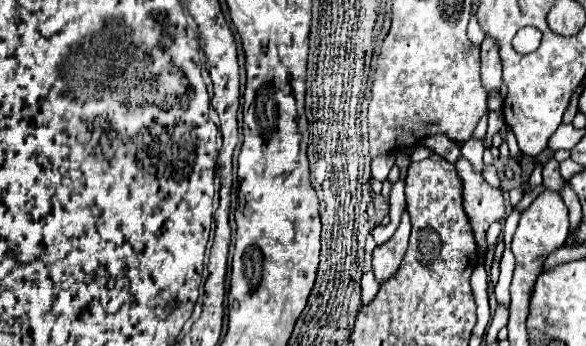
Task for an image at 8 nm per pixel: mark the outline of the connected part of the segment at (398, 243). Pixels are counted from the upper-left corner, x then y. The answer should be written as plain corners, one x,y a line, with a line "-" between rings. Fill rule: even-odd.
405,211
401,215
401,223
399,223
395,235
387,243
377,245
373,251
373,271
375,271
375,277
379,283
387,281
399,269
401,259
407,249
409,233
411,233
411,221
409,221
409,213

